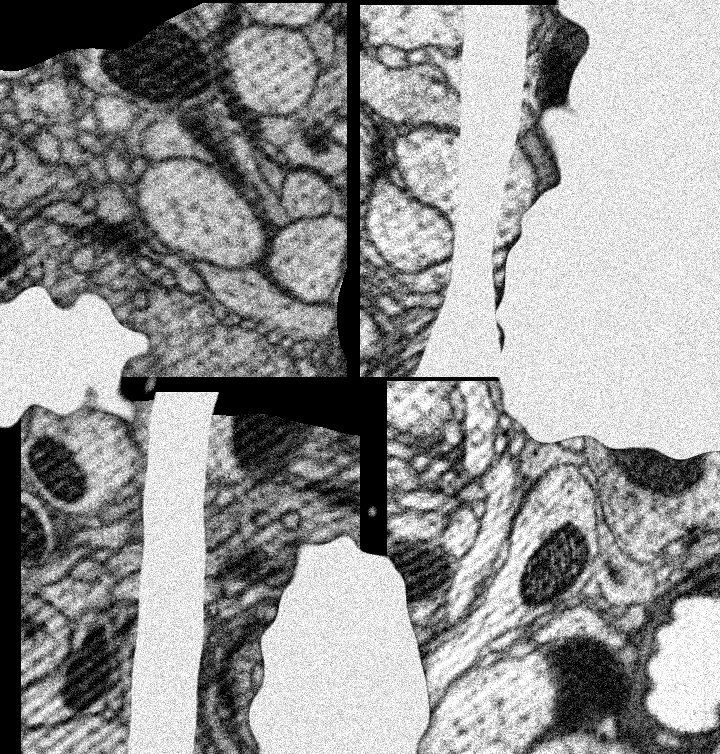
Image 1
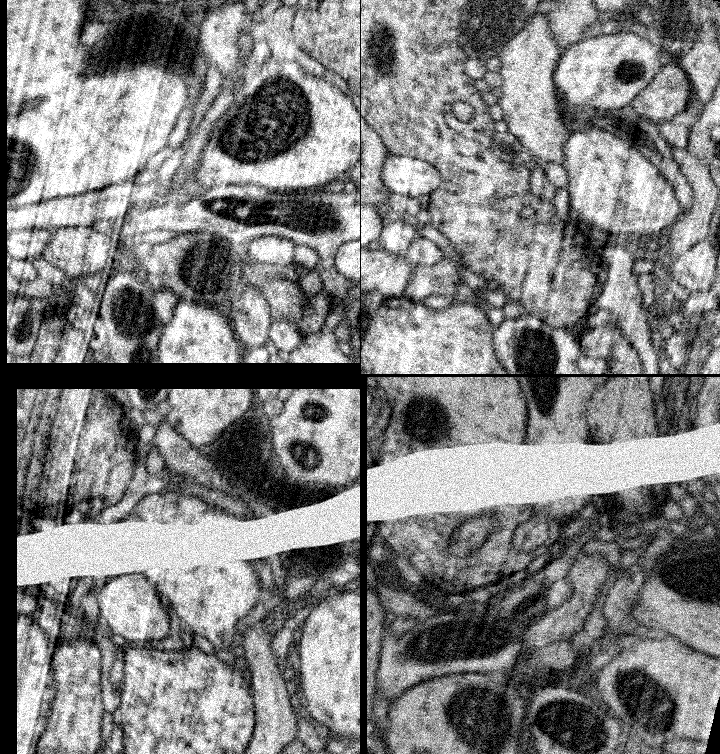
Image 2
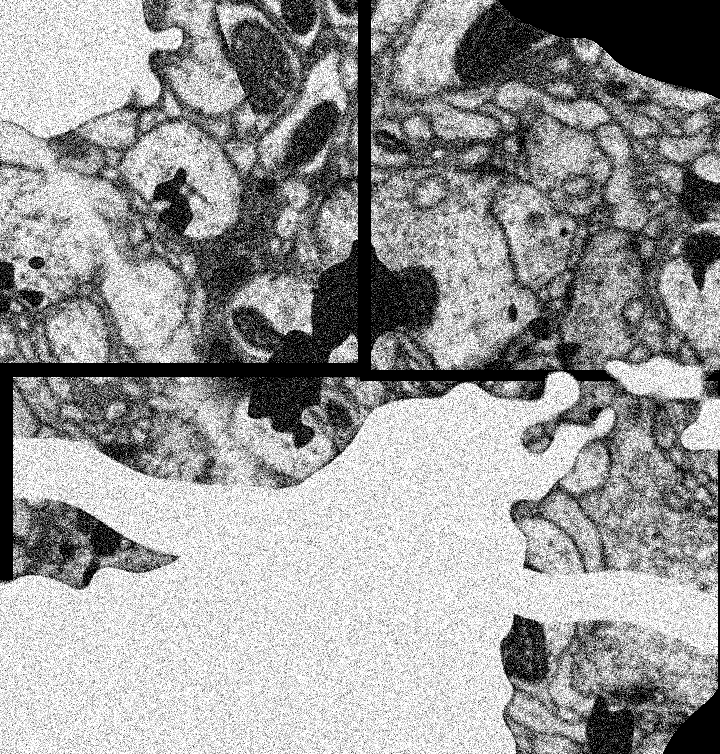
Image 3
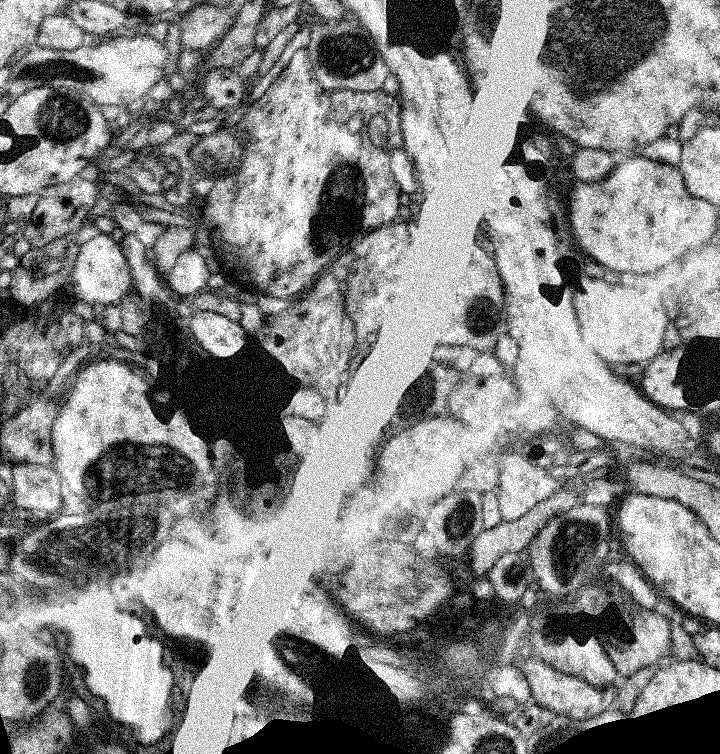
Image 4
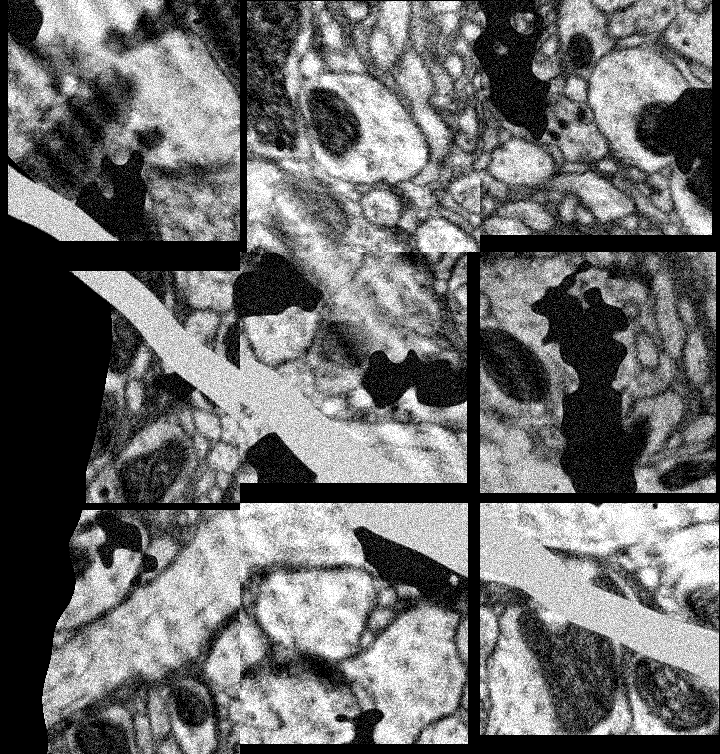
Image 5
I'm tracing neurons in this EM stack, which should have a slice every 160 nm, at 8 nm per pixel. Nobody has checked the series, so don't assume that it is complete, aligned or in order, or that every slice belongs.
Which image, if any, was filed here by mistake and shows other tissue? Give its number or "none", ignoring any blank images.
none

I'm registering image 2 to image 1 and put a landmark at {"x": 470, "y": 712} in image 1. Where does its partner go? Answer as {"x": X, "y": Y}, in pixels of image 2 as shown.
{"x": 100, "y": 164}

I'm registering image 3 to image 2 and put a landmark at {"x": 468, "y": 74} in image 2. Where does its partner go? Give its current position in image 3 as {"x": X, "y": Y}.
{"x": 704, "y": 514}

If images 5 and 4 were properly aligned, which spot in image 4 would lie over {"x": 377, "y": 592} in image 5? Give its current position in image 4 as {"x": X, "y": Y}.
{"x": 585, "y": 273}

